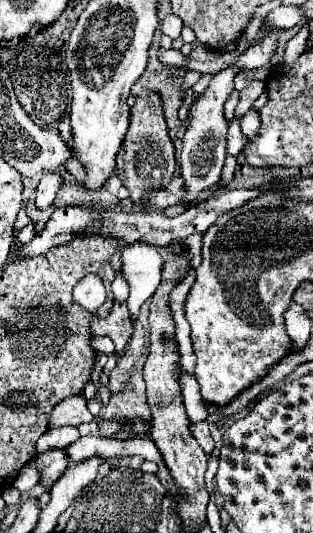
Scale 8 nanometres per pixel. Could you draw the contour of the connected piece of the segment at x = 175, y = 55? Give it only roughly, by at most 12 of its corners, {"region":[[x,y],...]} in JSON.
{"region":[[158,50],[162,64],[182,68],[188,60],[180,50]]}

